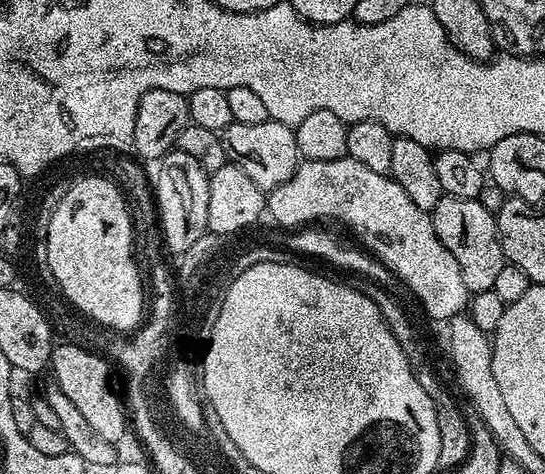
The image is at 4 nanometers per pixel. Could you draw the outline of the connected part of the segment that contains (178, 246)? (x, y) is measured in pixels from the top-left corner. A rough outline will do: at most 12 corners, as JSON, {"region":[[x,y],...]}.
{"region":[[179,149],[144,163],[167,252],[208,231],[208,172]]}

